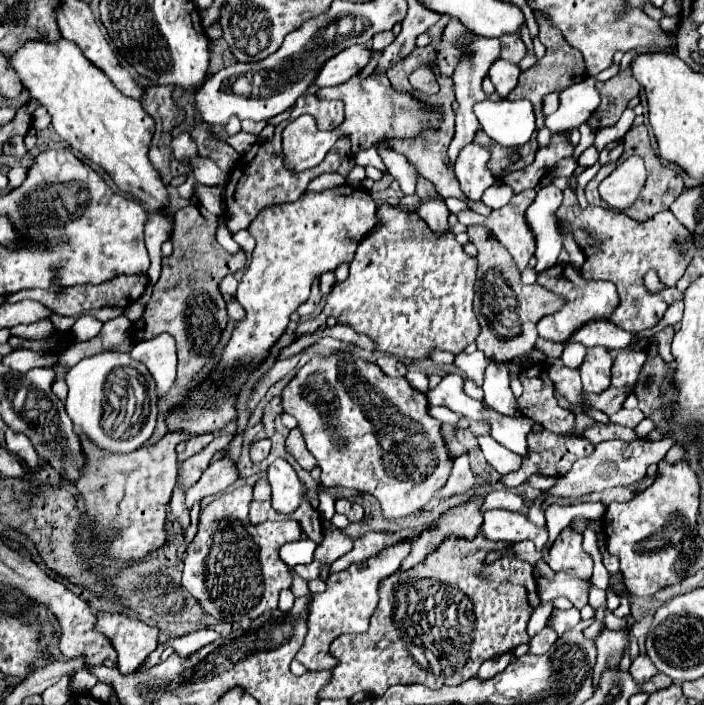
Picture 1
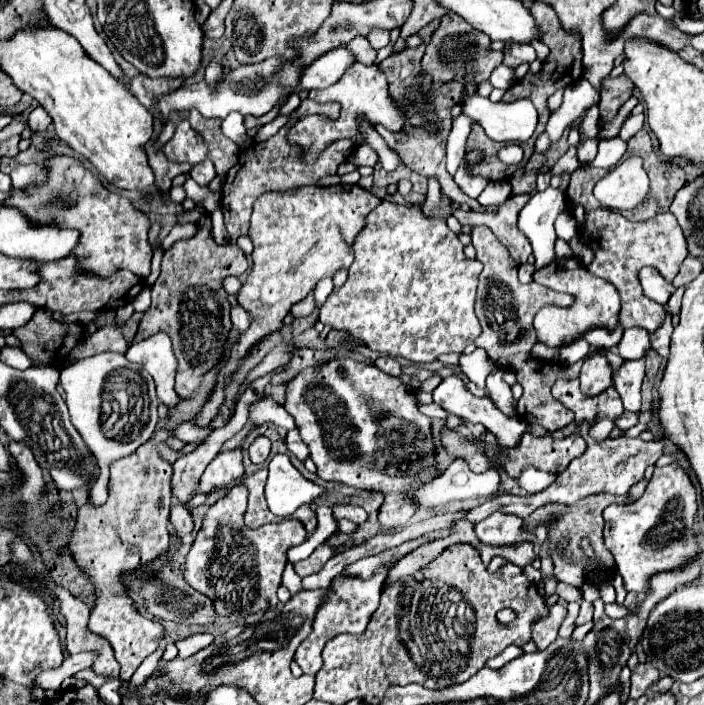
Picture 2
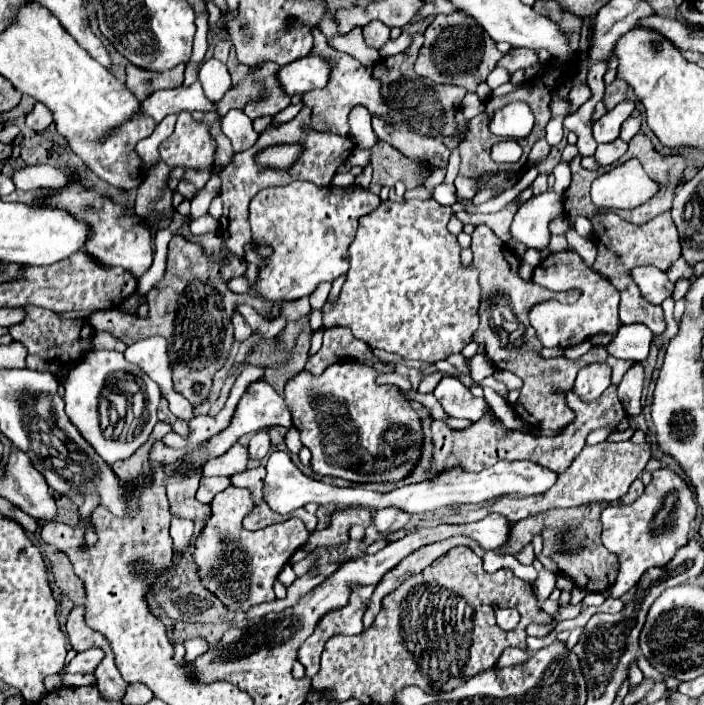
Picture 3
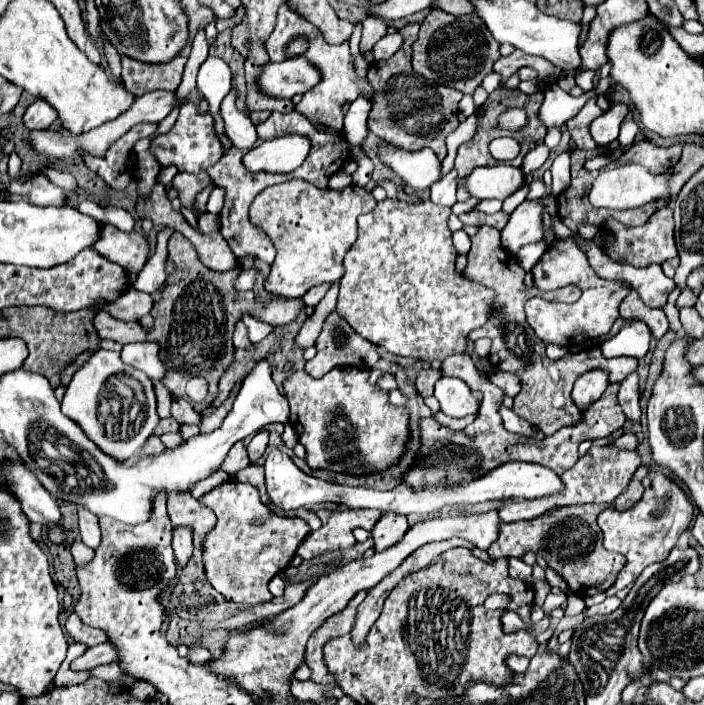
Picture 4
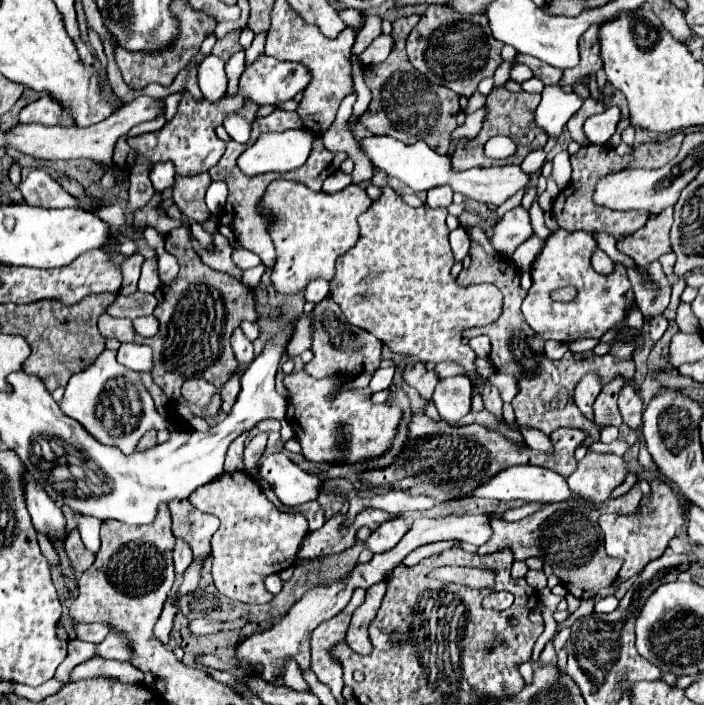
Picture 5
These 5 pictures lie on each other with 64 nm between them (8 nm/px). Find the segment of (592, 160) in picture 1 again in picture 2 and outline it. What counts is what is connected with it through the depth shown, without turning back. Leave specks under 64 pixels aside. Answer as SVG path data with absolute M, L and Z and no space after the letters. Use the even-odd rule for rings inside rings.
M584 138L578 144L578 160L580 162L592 162L598 150L598 140L596 138Z

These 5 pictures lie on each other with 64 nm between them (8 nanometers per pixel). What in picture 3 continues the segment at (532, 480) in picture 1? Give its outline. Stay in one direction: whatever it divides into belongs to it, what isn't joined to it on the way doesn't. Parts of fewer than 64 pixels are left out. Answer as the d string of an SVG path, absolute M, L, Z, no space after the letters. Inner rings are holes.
M498 462L496 466L480 472L480 474L468 474L462 472L460 468L452 468L450 472L444 472L440 476L434 476L432 480L420 482L420 484L408 484L408 486L400 486L394 488L392 492L380 494L380 492L372 492L358 486L336 487L330 486L330 490L334 492L332 498L340 500L340 502L348 502L345 507L366 507L380 510L380 508L388 508L394 506L398 510L404 510L408 514L420 514L420 512L432 512L438 510L442 506L456 506L456 504L482 504L488 500L498 500L502 496L536 496L542 492L548 492L554 484L556 484L556 472L534 464L534 462Z

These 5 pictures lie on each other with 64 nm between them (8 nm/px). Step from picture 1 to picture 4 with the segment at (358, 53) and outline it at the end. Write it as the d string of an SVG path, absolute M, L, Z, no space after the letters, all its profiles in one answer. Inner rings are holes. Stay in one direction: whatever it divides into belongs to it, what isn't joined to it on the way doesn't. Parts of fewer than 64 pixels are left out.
M290 58L284 62L266 62L258 68L256 86L258 92L270 98L292 98L294 94L304 94L316 86L320 74L308 60Z

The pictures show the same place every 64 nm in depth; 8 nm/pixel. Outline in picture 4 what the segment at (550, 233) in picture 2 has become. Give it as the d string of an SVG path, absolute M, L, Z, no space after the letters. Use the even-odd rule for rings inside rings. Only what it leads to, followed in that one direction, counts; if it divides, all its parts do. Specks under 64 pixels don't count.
M524 200L508 218L500 232L500 244L508 254L516 254L520 246L542 240L542 214L556 214L556 200Z

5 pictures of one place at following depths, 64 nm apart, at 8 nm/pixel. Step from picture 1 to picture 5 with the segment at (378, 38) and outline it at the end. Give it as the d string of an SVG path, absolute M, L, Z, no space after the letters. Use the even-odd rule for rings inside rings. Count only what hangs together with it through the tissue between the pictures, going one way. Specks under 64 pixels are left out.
M368 16L368 18L366 18L366 24L364 24L362 30L358 32L356 42L354 42L354 46L352 46L352 52L354 52L354 54L364 52L364 50L368 48L368 44L380 34L380 22L382 22L380 16Z

